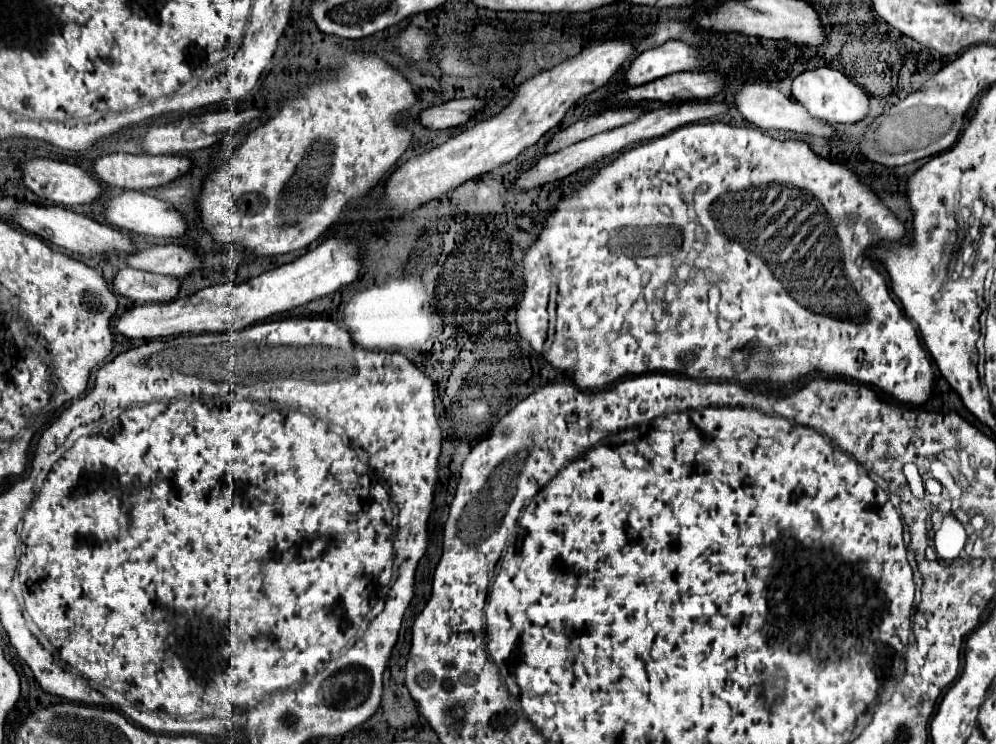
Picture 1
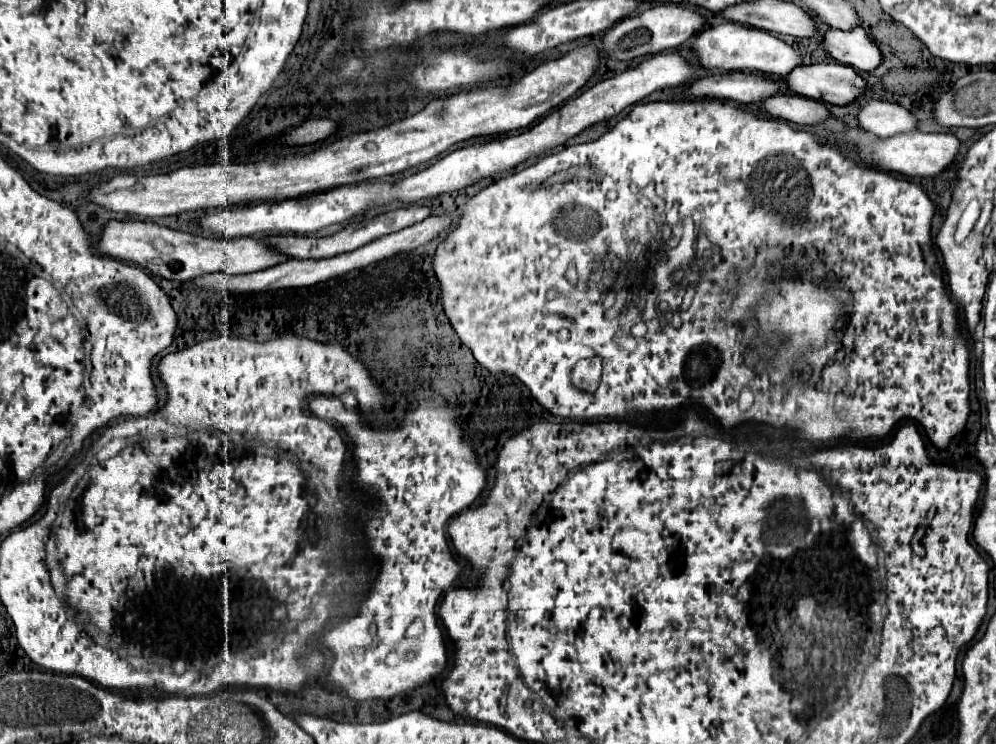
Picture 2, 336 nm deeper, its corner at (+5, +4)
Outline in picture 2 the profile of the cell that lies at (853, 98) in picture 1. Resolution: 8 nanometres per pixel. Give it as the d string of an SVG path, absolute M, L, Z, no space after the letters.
M868 101L858 113L858 121L880 139L918 129L918 117L914 113L888 101Z

